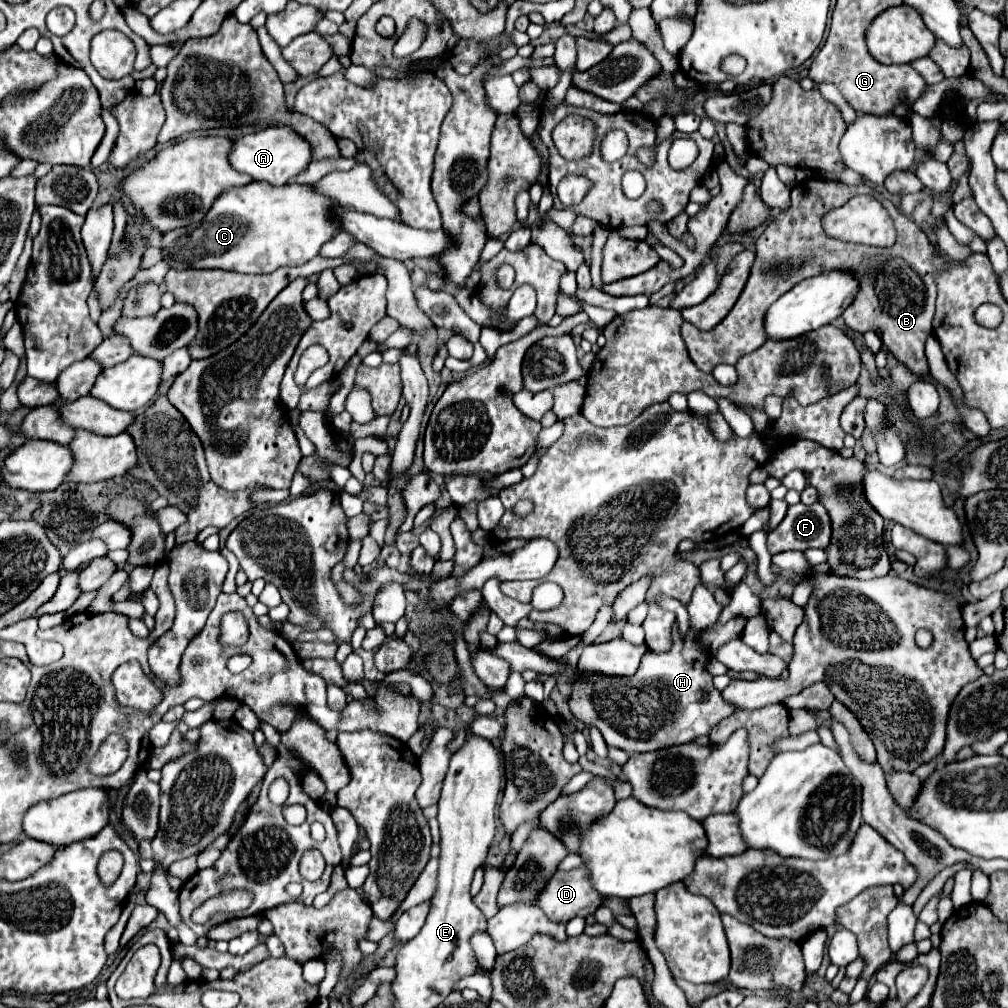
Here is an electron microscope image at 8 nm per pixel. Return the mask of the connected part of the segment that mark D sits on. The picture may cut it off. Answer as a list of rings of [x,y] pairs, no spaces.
[[[577,868],[571,872],[557,870],[535,900],[551,922],[569,922],[575,916],[589,916],[601,906],[601,896],[591,890],[587,870]]]

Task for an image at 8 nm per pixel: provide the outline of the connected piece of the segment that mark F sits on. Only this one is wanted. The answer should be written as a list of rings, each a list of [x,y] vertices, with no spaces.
[[[815,502],[815,506],[795,504],[789,506],[783,522],[767,534],[767,550],[771,554],[779,554],[785,550],[807,550],[807,548],[827,548],[827,542],[831,540],[831,520],[827,518],[827,510]]]

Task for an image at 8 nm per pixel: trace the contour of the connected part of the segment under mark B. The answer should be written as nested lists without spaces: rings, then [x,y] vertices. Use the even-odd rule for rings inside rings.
[[[819,176],[797,182],[791,190],[791,210],[781,212],[773,218],[765,232],[755,242],[755,262],[751,266],[749,280],[743,288],[743,294],[731,308],[731,312],[713,328],[713,330],[697,330],[689,322],[681,326],[681,338],[687,346],[687,352],[695,366],[701,372],[711,374],[717,364],[737,364],[737,360],[745,354],[751,354],[765,342],[763,334],[763,314],[767,308],[785,292],[789,292],[795,284],[805,278],[817,276],[821,272],[847,270],[859,282],[859,292],[855,300],[841,314],[845,324],[865,334],[873,330],[895,360],[905,362],[915,374],[927,374],[929,364],[925,358],[925,342],[931,336],[931,320],[935,314],[935,280],[931,254],[935,246],[925,236],[925,232],[907,216],[903,216],[891,200],[881,196],[871,186],[847,186],[841,182],[825,182]],[[845,194],[873,194],[887,208],[893,218],[897,240],[889,248],[839,242],[825,234],[821,226],[821,218],[833,210],[835,206],[843,206]]]

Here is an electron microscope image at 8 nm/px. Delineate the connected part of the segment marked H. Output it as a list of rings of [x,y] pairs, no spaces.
[[[717,558],[701,564],[701,578],[703,586],[695,588],[693,598],[687,604],[691,630],[685,638],[685,644],[675,628],[675,646],[665,654],[647,650],[635,676],[599,678],[599,682],[587,682],[587,686],[579,690],[579,698],[569,700],[573,716],[587,726],[599,728],[609,746],[637,754],[687,744],[693,738],[709,734],[711,726],[735,712],[731,706],[727,706],[727,702],[723,702],[721,692],[713,688],[711,676],[705,672],[705,650],[695,642],[695,634],[715,624],[721,616],[721,606],[707,588],[707,584],[715,584],[727,590],[725,574],[721,572]]]

